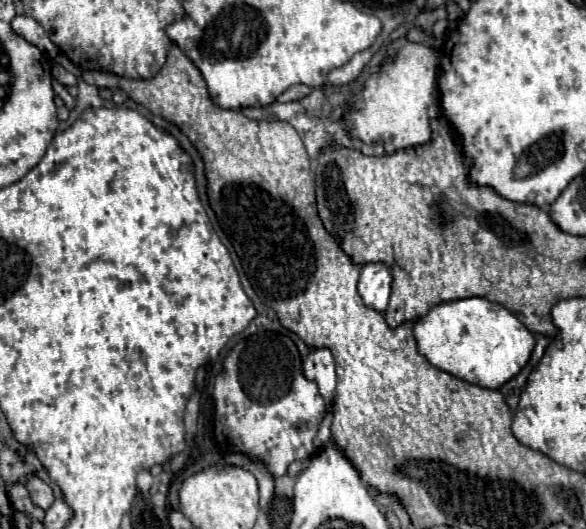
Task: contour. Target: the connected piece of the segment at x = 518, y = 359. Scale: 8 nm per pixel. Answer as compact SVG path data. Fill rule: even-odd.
M484 297L456 299L432 307L414 325L414 337L420 355L434 367L486 389L498 389L510 381L528 363L534 349L534 335L504 305Z

